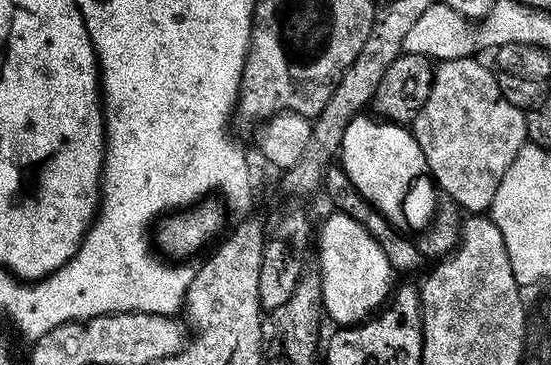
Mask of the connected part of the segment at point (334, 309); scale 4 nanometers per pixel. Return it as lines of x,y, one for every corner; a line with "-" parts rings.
334,211
331,214
322,225
322,235
316,239
316,269
322,277
322,308
325,316
335,321
335,326
357,325
389,302
396,277
388,259
384,259
384,251
380,251
376,239
368,235
364,226
343,213

